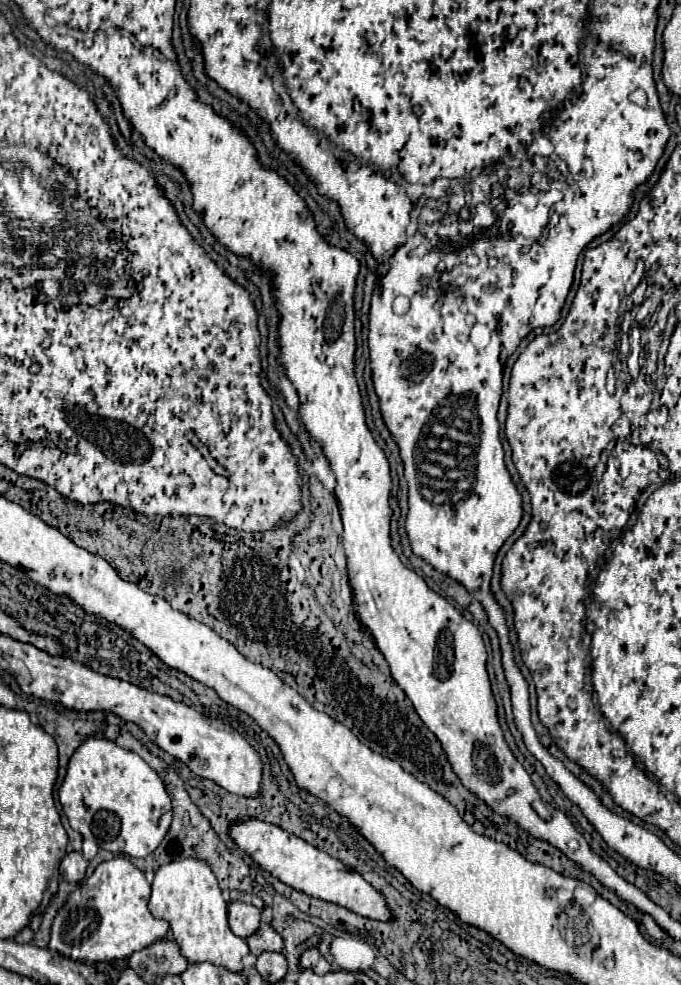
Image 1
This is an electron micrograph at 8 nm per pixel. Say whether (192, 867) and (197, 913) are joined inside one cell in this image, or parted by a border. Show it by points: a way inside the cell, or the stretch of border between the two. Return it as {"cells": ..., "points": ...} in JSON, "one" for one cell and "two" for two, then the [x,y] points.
{"cells":"one","points":[[197,903]]}

